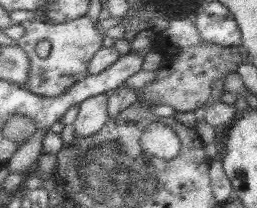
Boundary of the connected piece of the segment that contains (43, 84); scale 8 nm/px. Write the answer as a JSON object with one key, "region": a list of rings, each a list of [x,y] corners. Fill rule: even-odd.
{"region":[[[83,16],[79,20],[64,22],[63,24],[51,24],[41,22],[41,19],[25,20],[21,23],[24,33],[17,39],[17,44],[25,50],[30,58],[30,71],[24,86],[33,94],[55,98],[65,94],[76,82],[88,77],[88,66],[95,53],[102,47],[103,30],[95,27],[94,21],[89,16]],[[48,40],[51,51],[45,58],[40,58],[35,51],[39,41]]]}

